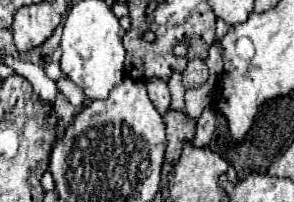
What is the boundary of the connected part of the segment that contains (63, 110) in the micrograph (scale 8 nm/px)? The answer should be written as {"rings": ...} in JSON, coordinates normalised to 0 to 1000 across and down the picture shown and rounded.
{"rings":[[[204,446],[197,475],[190,475],[190,495],[184,495],[184,545],[190,545],[197,584],[204,584],[204,614],[197,614],[197,683],[211,683],[211,653],[218,653],[218,634],[245,604],[252,564],[259,564],[259,535],[245,535],[245,515],[231,505],[231,485],[224,485],[224,475],[211,465],[211,446]]]}

